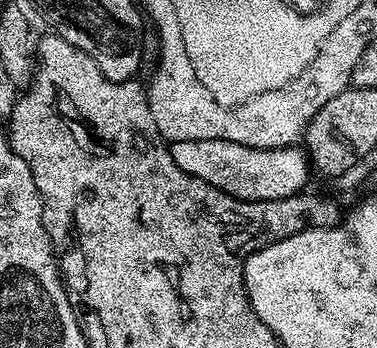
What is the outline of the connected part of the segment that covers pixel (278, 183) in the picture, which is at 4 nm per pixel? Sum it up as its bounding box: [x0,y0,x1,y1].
[170,137,310,199]

